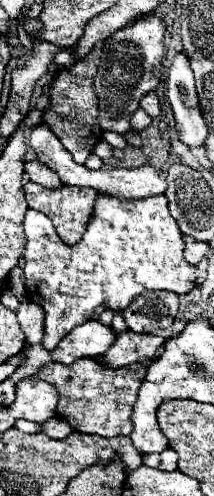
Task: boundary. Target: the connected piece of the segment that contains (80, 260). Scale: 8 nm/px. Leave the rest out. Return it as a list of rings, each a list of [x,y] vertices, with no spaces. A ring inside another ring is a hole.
[[[98,193],[96,205],[94,205],[94,213],[92,213],[92,217],[90,217],[90,221],[88,221],[88,229],[86,229],[86,233],[82,235],[82,239],[80,239],[78,243],[74,243],[74,245],[66,245],[58,235],[54,235],[54,233],[52,233],[52,221],[50,221],[46,215],[42,215],[40,211],[34,211],[34,209],[28,209],[28,213],[26,213],[26,217],[24,217],[24,233],[26,233],[26,239],[28,239],[28,243],[26,243],[26,253],[24,253],[24,257],[26,257],[24,277],[26,277],[26,285],[28,285],[28,299],[30,299],[32,303],[38,303],[38,305],[44,309],[44,313],[46,313],[46,317],[44,317],[44,339],[42,339],[42,347],[48,349],[48,351],[52,351],[52,349],[58,345],[58,341],[64,339],[64,335],[66,335],[68,331],[72,331],[76,325],[82,325],[82,323],[86,323],[88,319],[92,319],[96,307],[106,307],[106,309],[112,309],[112,311],[120,313],[122,309],[126,309],[126,307],[132,303],[134,297],[138,297],[138,295],[144,293],[144,291],[164,289],[164,291],[174,291],[174,293],[178,293],[178,295],[184,295],[184,293],[192,291],[194,285],[196,285],[196,267],[190,265],[190,263],[184,259],[184,239],[182,239],[182,233],[180,233],[176,221],[172,219],[172,215],[170,215],[170,211],[168,211],[168,201],[166,201],[164,195],[144,197],[144,199],[118,199],[118,197],[112,197],[112,195]]]

